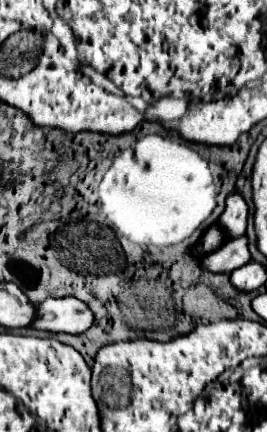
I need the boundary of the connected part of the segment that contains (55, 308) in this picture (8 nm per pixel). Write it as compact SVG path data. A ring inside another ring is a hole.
M48 298L40 306L40 320L32 328L78 334L94 326L94 312L78 298Z

